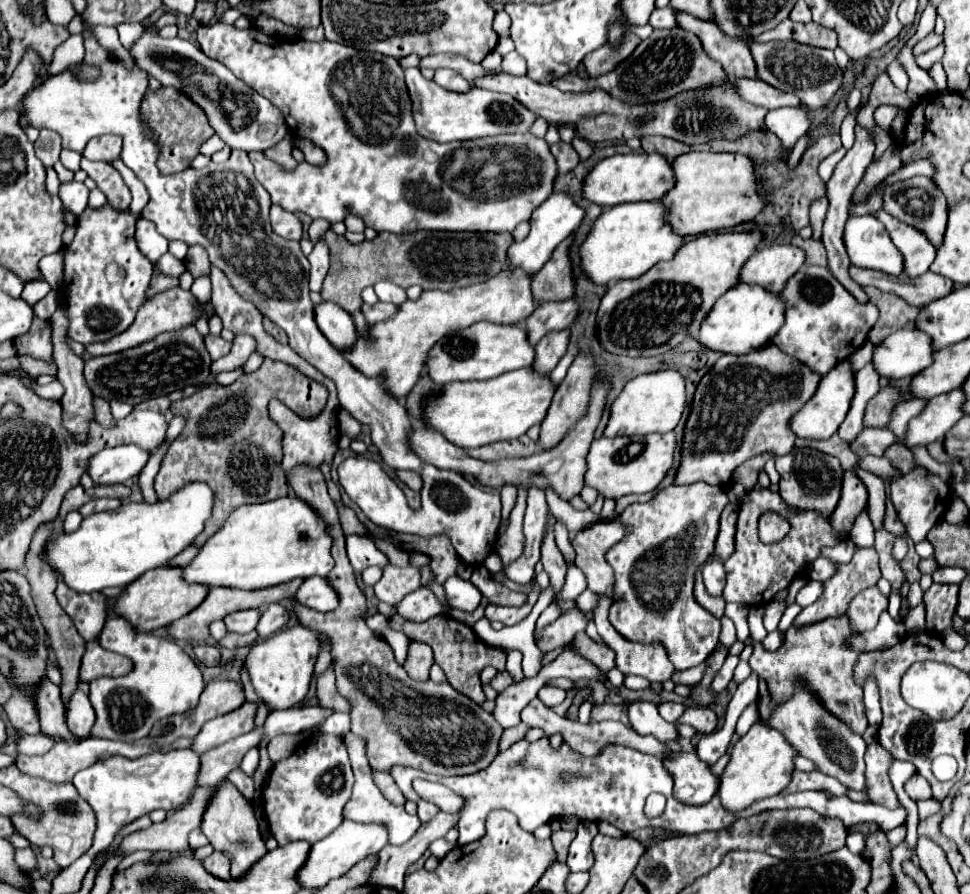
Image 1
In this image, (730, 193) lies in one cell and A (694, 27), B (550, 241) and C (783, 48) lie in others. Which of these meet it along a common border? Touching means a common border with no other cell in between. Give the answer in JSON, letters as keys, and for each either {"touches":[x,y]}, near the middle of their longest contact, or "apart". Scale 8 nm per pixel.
{"A":"apart","B":"apart","C":"apart"}

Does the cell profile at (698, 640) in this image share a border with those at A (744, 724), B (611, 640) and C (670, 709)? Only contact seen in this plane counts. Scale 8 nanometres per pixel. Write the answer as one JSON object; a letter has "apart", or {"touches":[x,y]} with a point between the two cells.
{"A":"apart","B":{"touches":[638,642]},"C":"apart"}

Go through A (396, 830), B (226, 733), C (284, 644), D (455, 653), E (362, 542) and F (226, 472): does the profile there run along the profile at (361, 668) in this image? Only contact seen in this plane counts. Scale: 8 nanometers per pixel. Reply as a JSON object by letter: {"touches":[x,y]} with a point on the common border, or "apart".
{"A":{"touches":[366,749]},"B":"apart","C":{"touches":[309,627]},"D":{"touches":[461,693]},"E":{"touches":[347,556]},"F":{"touches":[288,482]}}

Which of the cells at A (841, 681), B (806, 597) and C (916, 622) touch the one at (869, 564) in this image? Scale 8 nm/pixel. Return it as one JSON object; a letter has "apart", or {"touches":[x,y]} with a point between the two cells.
{"A":{"touches":[818,620]},"B":{"touches":[818,598]},"C":"apart"}

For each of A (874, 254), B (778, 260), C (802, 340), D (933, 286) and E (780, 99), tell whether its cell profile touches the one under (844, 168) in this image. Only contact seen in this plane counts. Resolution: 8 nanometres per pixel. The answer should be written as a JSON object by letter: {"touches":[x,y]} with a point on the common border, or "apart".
{"A":{"touches":[843,241]},"B":"apart","C":{"touches":[843,286]},"D":{"touches":[852,278]},"E":"apart"}

